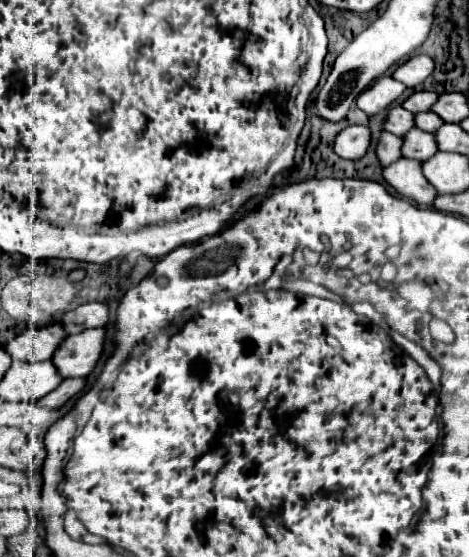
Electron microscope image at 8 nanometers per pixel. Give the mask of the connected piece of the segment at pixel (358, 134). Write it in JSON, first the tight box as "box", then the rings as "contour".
{"box":[335,125,371,161],"contour":[[[353,125],[345,127],[337,137],[335,137],[335,153],[343,159],[357,161],[367,155],[371,145],[371,131],[365,125]]]}

